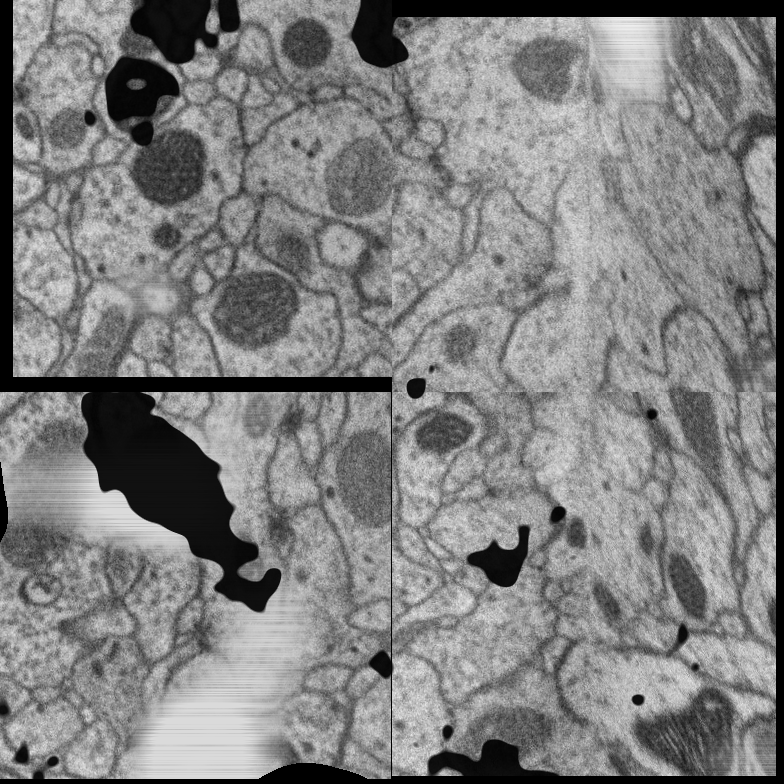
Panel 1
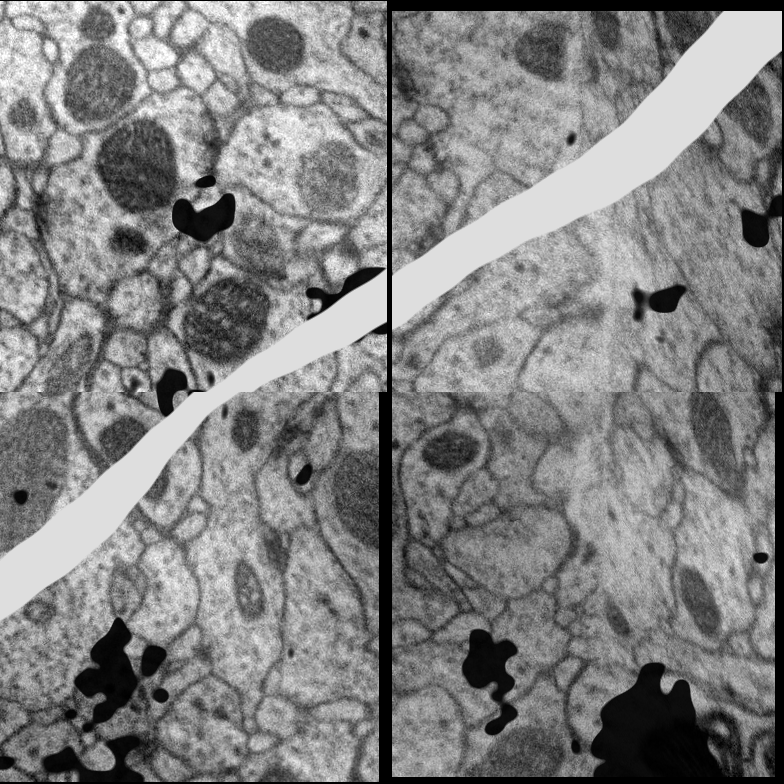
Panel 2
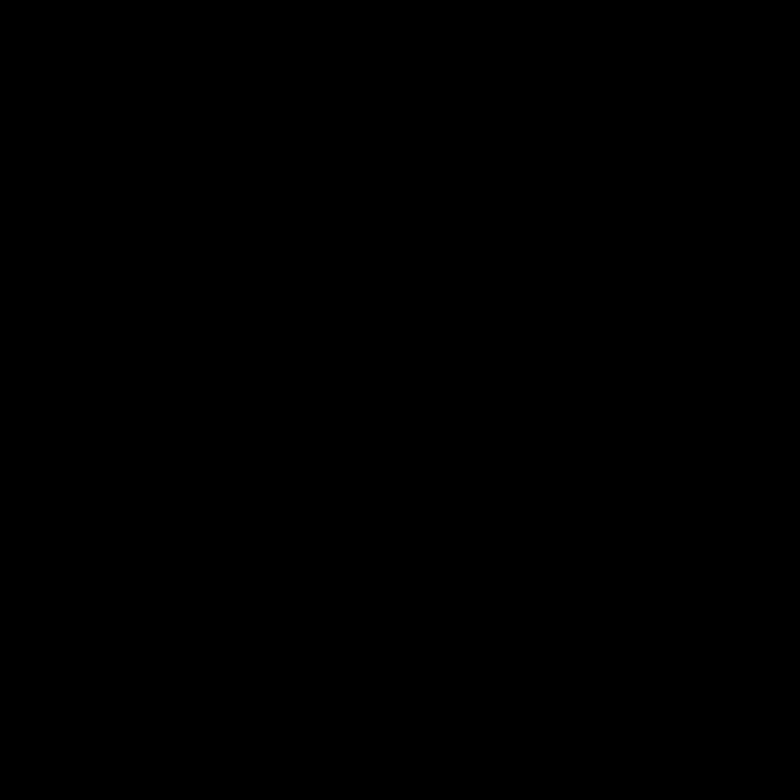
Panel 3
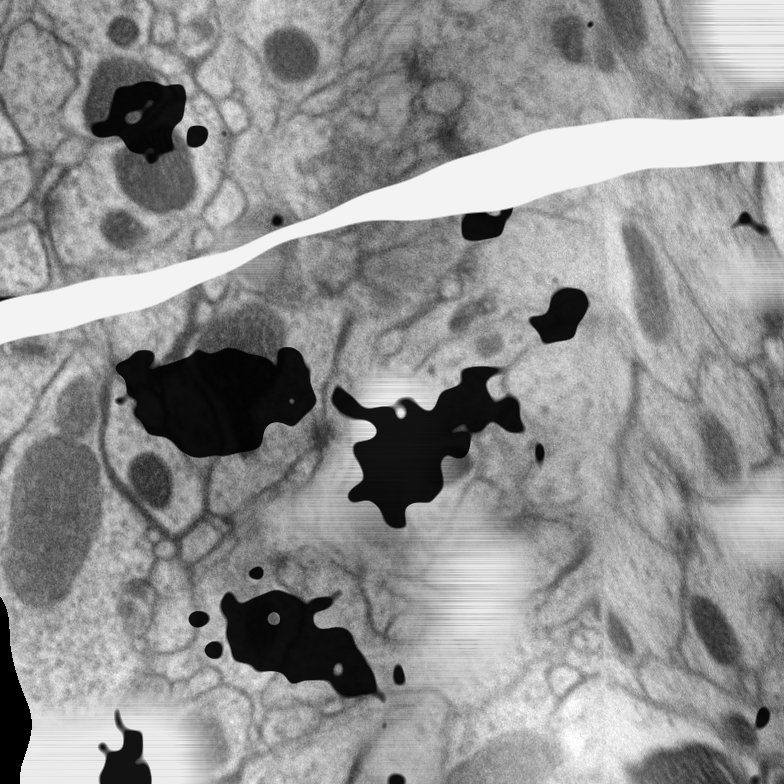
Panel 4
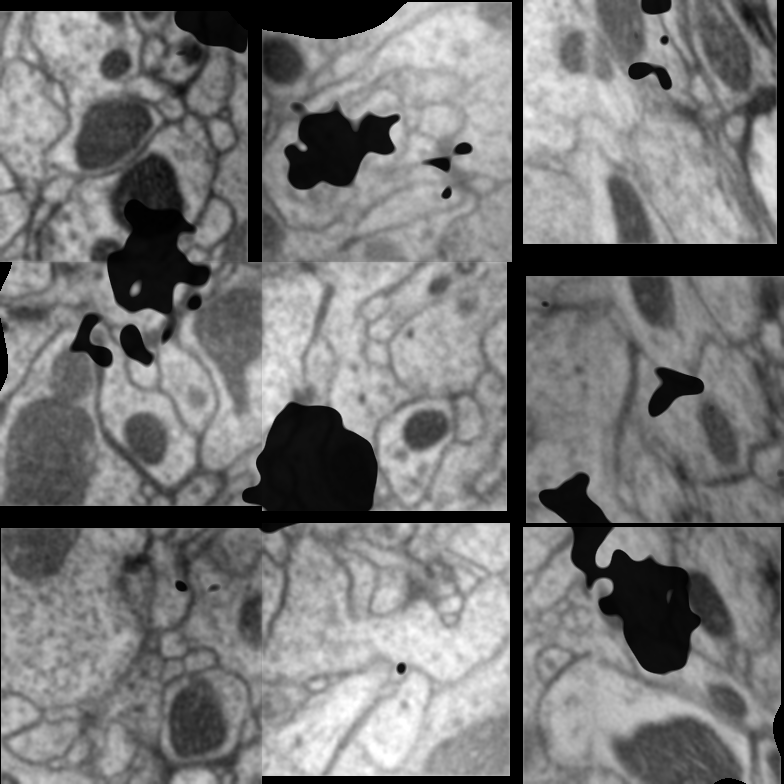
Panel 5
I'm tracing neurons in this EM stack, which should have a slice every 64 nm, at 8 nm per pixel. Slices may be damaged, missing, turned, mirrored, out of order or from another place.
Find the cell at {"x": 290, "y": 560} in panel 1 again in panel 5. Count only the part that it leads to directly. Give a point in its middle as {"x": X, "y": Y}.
{"x": 316, "y": 634}

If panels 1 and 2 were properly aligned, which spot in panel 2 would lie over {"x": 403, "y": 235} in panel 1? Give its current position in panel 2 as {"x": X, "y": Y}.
{"x": 398, "y": 214}

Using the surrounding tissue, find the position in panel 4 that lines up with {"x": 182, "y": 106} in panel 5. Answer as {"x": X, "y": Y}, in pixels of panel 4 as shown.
{"x": 192, "y": 82}

